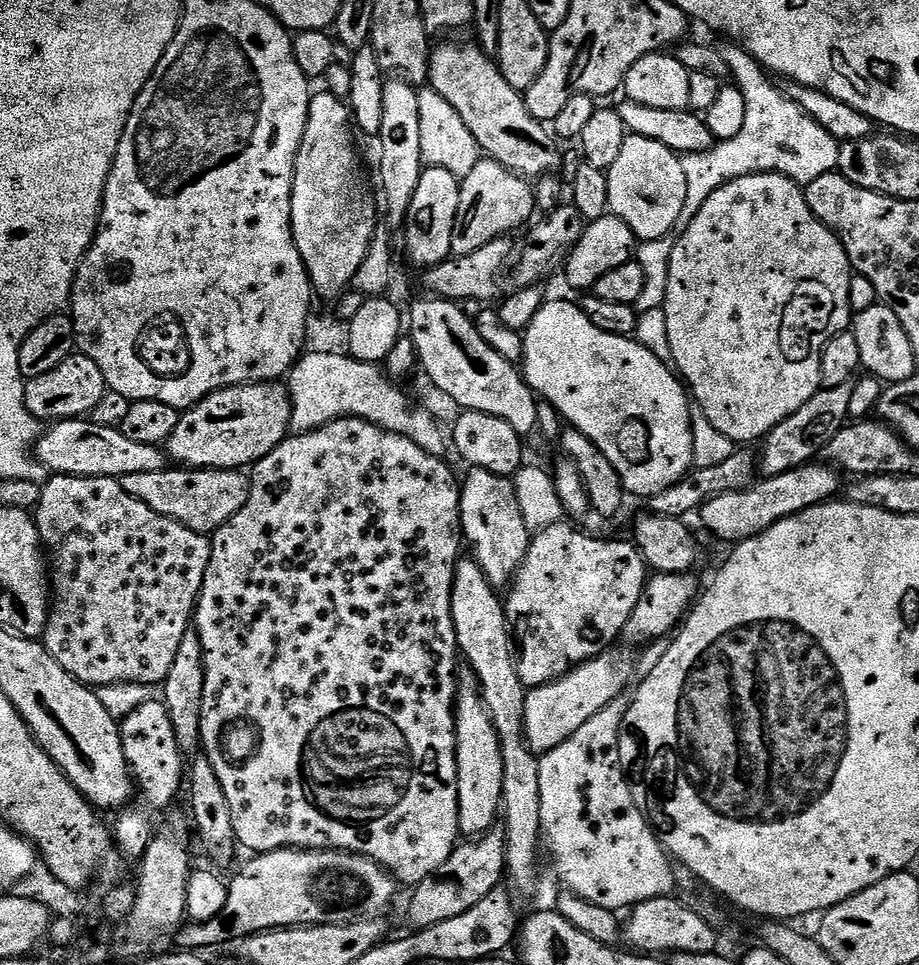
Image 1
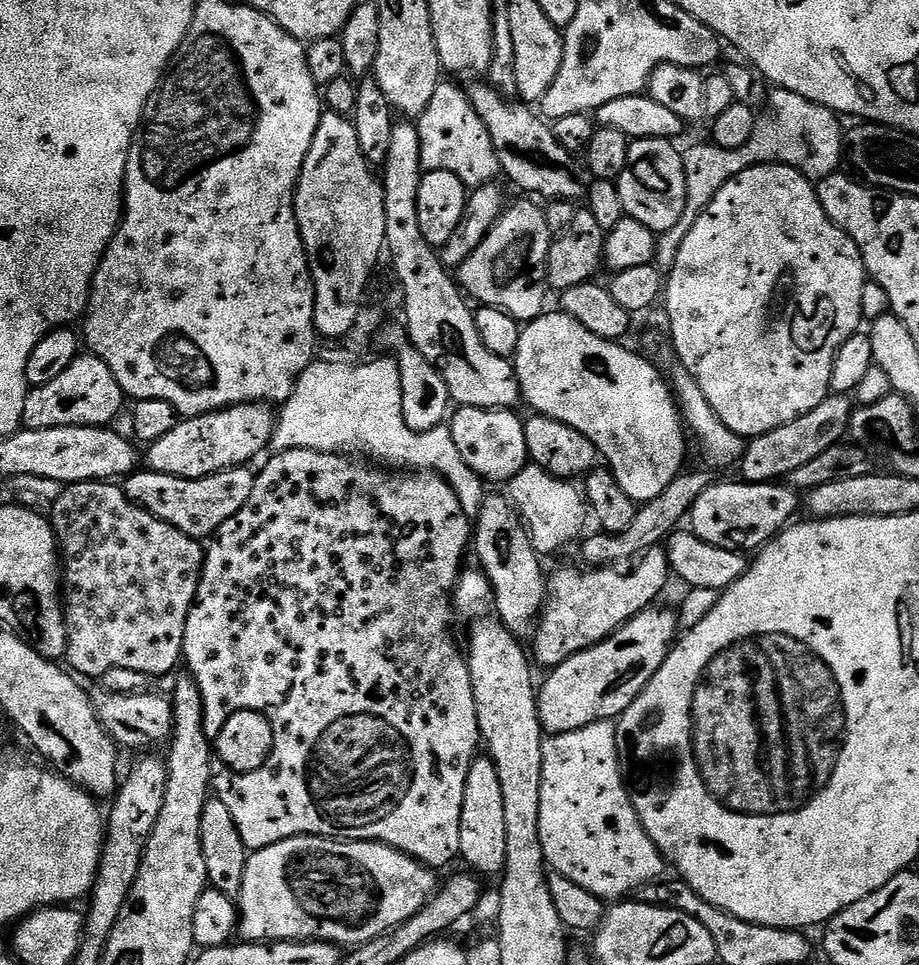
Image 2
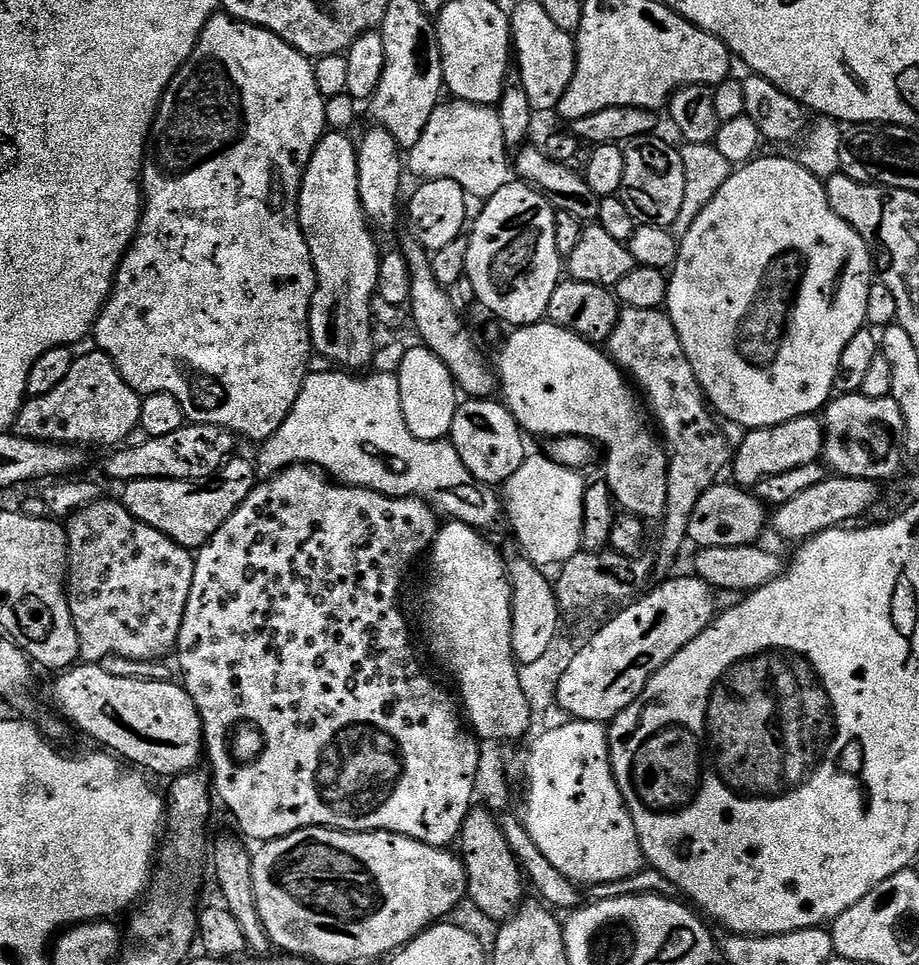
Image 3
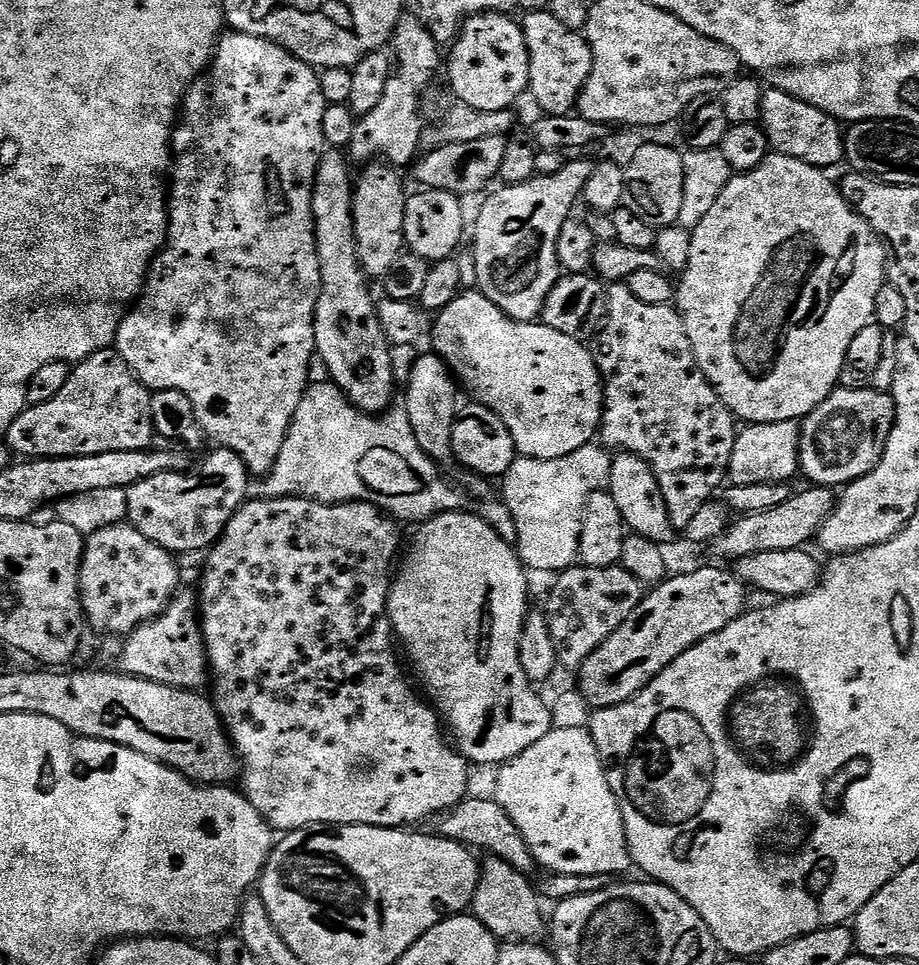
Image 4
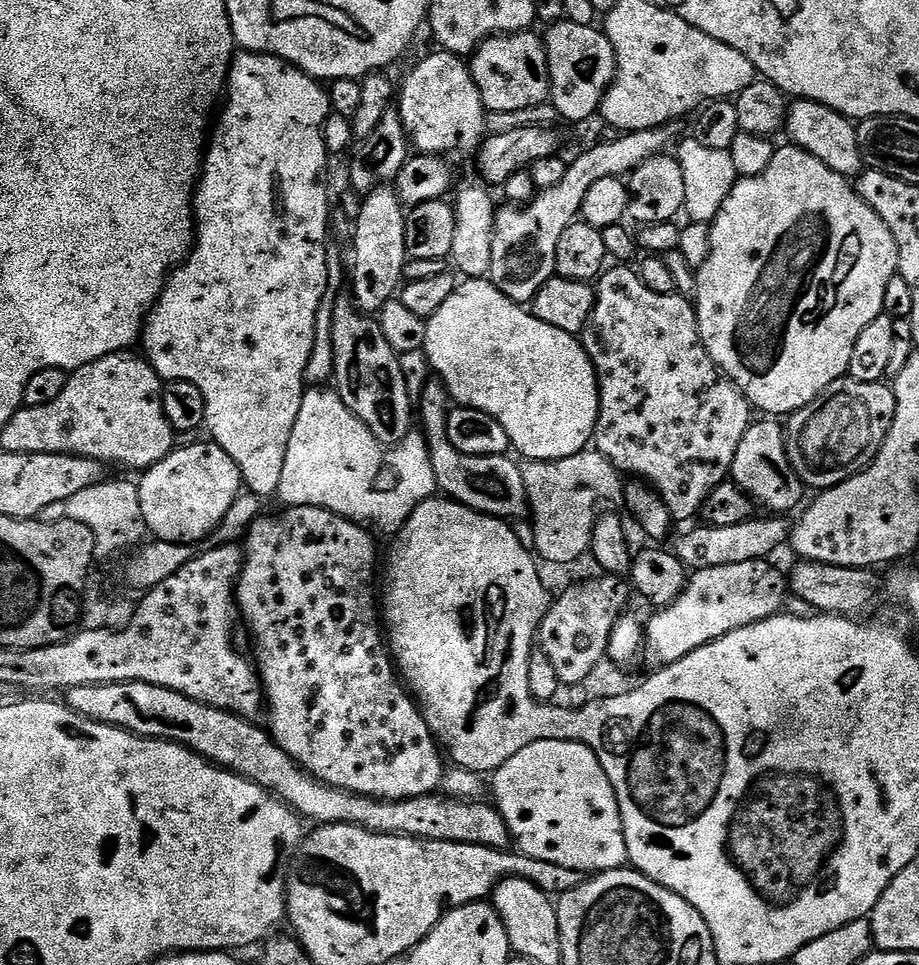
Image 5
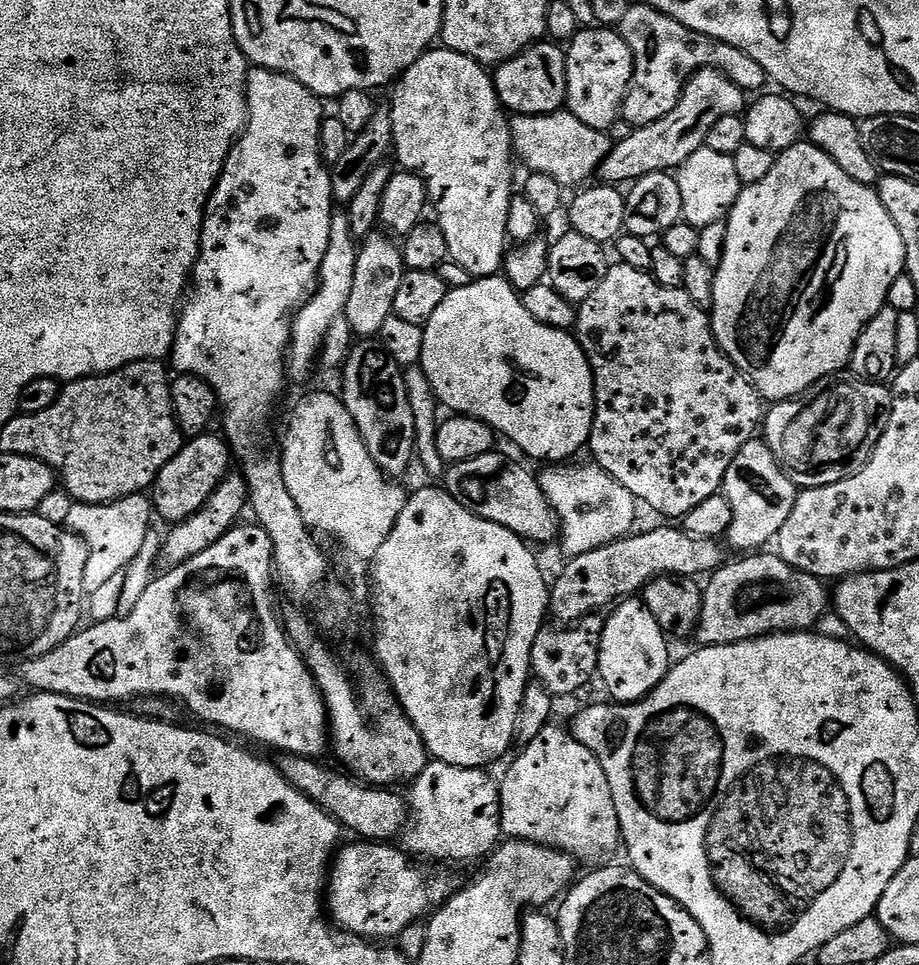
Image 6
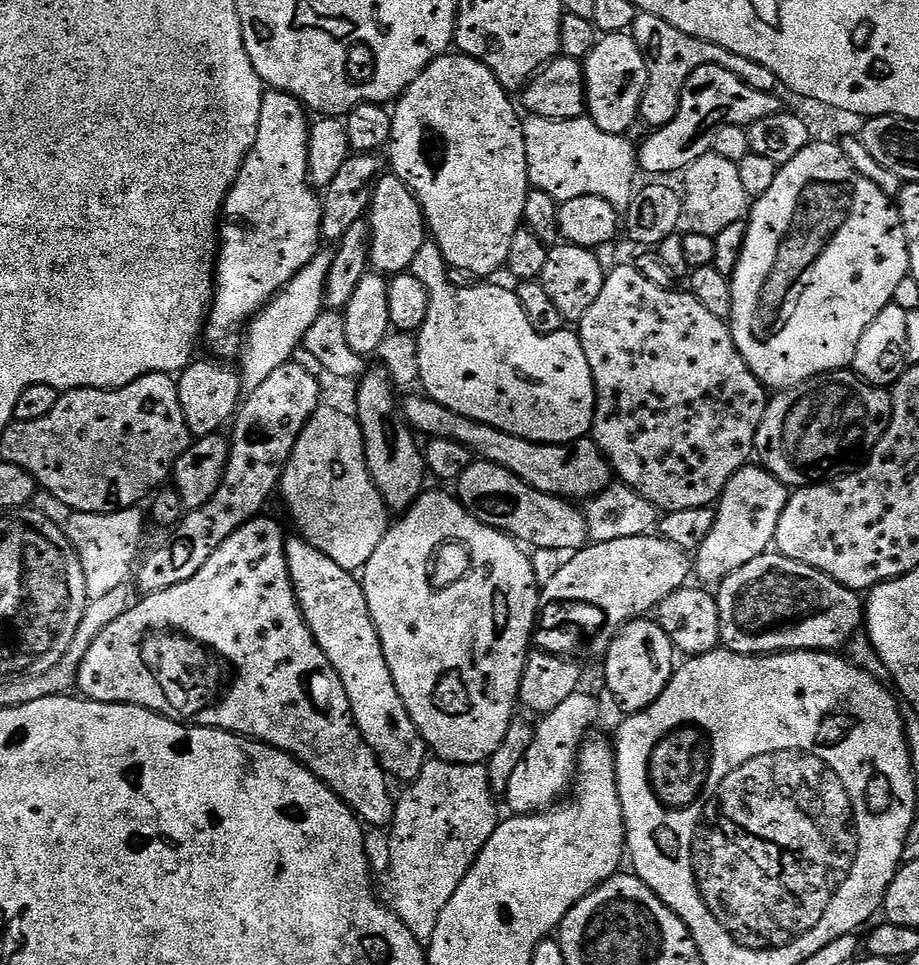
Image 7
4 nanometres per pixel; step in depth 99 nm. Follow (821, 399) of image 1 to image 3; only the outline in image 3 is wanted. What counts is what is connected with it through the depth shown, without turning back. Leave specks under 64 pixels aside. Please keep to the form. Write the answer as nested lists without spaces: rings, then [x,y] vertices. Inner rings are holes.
[[[815,415],[794,418],[773,428],[749,431],[744,441],[735,449],[730,464],[730,476],[737,485],[755,486],[774,474],[786,474],[794,466],[806,466],[820,460],[824,450],[824,425]]]

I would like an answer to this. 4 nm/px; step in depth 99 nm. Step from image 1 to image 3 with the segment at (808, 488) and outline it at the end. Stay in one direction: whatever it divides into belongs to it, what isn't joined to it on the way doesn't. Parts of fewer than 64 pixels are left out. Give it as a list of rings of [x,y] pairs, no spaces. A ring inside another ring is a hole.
[[[720,482],[712,486],[698,500],[694,506],[694,513],[690,516],[690,522],[687,524],[688,540],[695,543],[695,547],[713,548],[714,546],[742,546],[752,543],[757,543],[761,538],[759,537],[763,528],[766,528],[768,522],[768,512],[759,497],[750,493],[747,489],[739,485],[727,482]]]

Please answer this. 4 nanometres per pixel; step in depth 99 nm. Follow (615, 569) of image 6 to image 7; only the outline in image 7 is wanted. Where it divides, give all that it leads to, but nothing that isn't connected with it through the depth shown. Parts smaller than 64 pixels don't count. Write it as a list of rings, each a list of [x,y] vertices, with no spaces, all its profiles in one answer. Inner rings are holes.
[[[659,534],[618,538],[614,542],[601,544],[592,542],[579,552],[571,553],[565,560],[568,561],[545,584],[543,581],[539,589],[538,623],[534,629],[534,644],[539,651],[565,658],[579,650],[583,636],[588,640],[597,640],[601,646],[607,645],[614,630],[621,629],[632,620],[647,617],[651,608],[652,611],[659,609],[670,594],[689,583],[694,572],[689,553]]]

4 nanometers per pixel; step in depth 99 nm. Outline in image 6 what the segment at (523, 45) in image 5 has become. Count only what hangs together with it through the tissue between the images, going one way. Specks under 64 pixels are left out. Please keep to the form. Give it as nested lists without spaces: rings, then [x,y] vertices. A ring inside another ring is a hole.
[[[541,42],[499,65],[494,72],[494,83],[503,108],[518,116],[548,116],[561,111],[568,98],[565,55],[559,43]]]

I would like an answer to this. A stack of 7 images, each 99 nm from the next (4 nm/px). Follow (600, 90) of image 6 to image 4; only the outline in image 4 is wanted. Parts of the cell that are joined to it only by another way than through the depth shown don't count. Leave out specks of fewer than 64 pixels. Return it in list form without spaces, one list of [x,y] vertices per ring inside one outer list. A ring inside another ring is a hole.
[[[530,12],[523,17],[522,27],[530,54],[530,96],[536,99],[541,113],[567,116],[575,109],[584,84],[592,70],[592,47],[581,33],[570,30],[547,12]]]

